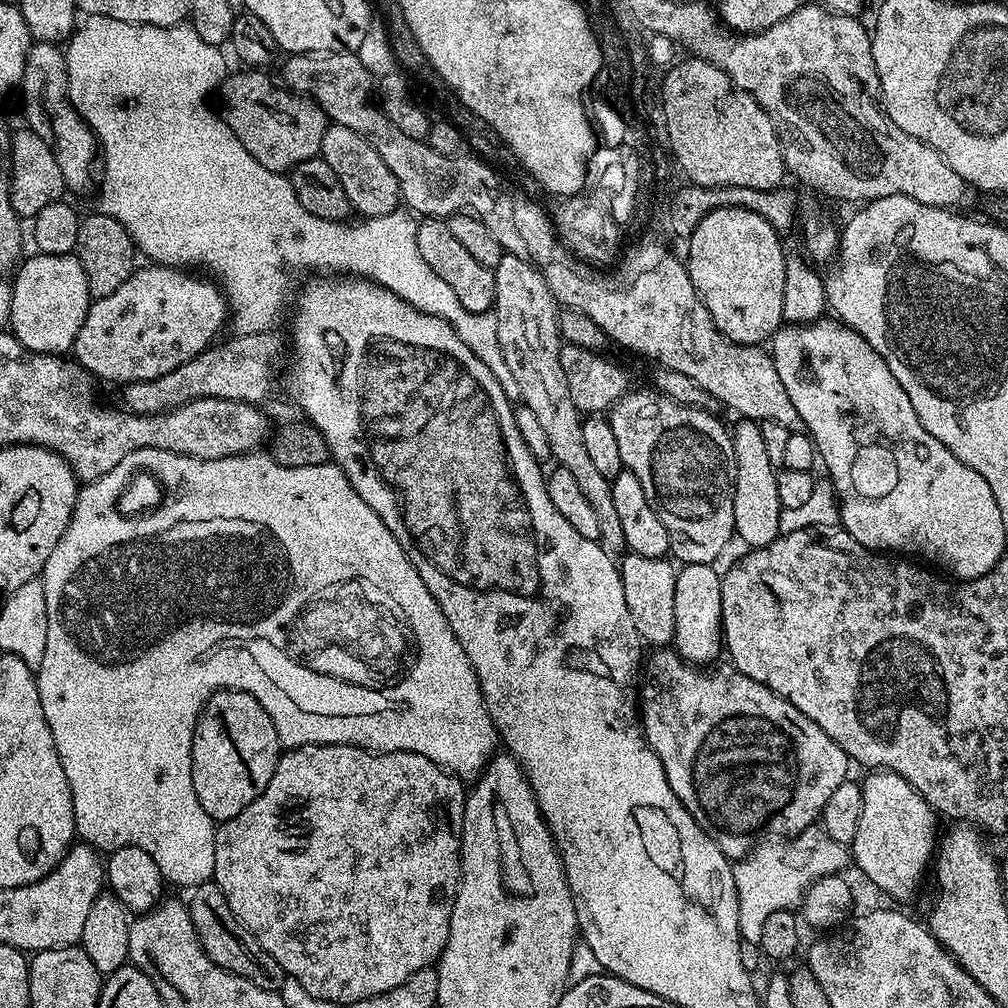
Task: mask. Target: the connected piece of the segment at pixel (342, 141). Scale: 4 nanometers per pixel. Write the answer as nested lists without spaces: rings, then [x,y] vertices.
[[[341,124],[325,127],[319,155],[330,164],[330,169],[334,170],[341,182],[346,198],[357,213],[361,212],[361,217],[385,216],[401,207],[400,187],[394,174],[390,174],[390,166],[382,162],[372,143],[354,130]]]

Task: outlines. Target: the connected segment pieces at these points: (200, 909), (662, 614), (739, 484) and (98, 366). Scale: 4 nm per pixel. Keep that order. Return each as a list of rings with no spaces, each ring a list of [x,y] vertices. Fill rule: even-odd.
[[[215,882],[194,886],[187,893],[186,903],[190,918],[200,936],[200,944],[204,947],[205,954],[216,965],[233,972],[235,976],[245,976],[250,982],[254,982],[254,986],[262,986],[262,990],[280,991],[282,982],[286,978],[282,966],[278,966],[278,962],[274,962],[274,958],[266,954],[266,950],[262,950],[258,941],[236,919],[222,890]]]
[[[628,552],[624,558],[624,561],[619,561],[618,567],[622,590],[626,594],[626,606],[630,610],[630,618],[634,618],[634,630],[638,630],[645,645],[671,645],[674,634],[674,582],[677,573],[677,569],[672,568],[673,561],[663,556],[642,558],[633,552]]]
[[[741,419],[740,425],[731,429],[730,435],[736,459],[736,490],[734,492],[735,535],[749,549],[765,548],[781,535],[781,506],[778,498],[777,469],[766,455],[766,445],[762,439],[762,430],[755,420]]]
[[[176,266],[137,267],[132,277],[114,294],[106,294],[106,298],[92,300],[88,313],[82,322],[82,330],[78,330],[78,338],[72,343],[71,351],[76,352],[75,363],[101,376],[104,380],[117,380],[120,386],[134,384],[138,380],[153,380],[162,374],[170,374],[178,366],[190,362],[217,339],[220,327],[224,324],[224,315],[229,315],[229,305],[225,293],[211,279],[199,280],[196,276],[187,276],[187,271]]]

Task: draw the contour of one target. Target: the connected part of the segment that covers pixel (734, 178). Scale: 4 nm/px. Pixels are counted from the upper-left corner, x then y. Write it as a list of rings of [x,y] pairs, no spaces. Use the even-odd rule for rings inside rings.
[[[699,58],[681,59],[663,73],[662,102],[665,104],[670,149],[679,171],[702,187],[746,186],[750,190],[770,190],[785,183],[784,148],[773,120],[746,90],[742,90],[717,64]]]

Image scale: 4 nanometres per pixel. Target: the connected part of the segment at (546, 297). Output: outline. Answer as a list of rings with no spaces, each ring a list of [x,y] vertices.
[[[505,254],[497,262],[492,277],[496,291],[494,319],[498,326],[498,346],[506,366],[510,366],[514,382],[518,382],[520,400],[532,411],[532,416],[556,459],[555,463],[574,474],[578,490],[582,490],[582,494],[586,494],[586,502],[594,506],[594,514],[598,514],[599,543],[609,553],[623,553],[626,545],[622,522],[618,522],[618,513],[614,510],[611,483],[602,474],[598,474],[594,462],[590,462],[590,454],[586,454],[586,442],[582,442],[582,414],[570,398],[566,374],[560,365],[562,337],[554,294],[550,286],[546,286],[539,270],[517,256]]]

